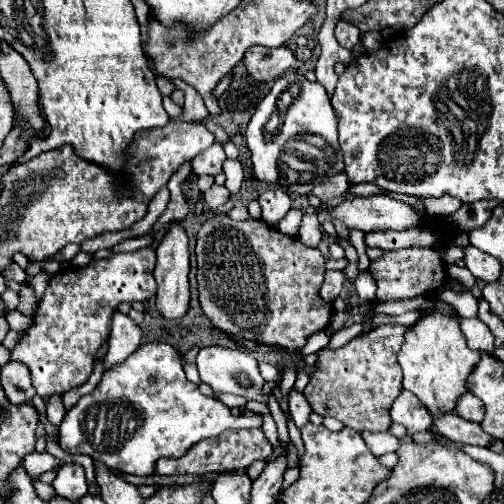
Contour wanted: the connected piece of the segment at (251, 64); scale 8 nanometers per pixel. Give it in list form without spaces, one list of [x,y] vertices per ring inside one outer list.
[[[251,46],[245,52],[245,66],[249,70],[249,74],[259,80],[259,82],[267,82],[267,80],[275,80],[279,78],[285,70],[295,68],[295,56],[289,48],[281,46],[281,48],[265,48],[265,46]]]

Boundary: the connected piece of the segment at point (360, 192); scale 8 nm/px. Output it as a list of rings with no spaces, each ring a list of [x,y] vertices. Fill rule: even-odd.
[[[363,183],[358,185],[350,186],[350,191],[356,197],[369,197],[372,195],[384,195],[386,190],[379,188],[379,186],[375,186],[375,184],[371,183]]]

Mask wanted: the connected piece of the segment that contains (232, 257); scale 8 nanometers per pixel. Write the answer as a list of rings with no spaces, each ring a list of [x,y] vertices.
[[[227,214],[207,218],[197,234],[197,284],[199,304],[205,316],[223,332],[253,340],[265,346],[281,346],[287,350],[301,350],[311,334],[323,330],[333,316],[331,308],[321,300],[319,288],[325,276],[325,260],[317,248],[309,248],[281,234],[259,220],[237,222]]]

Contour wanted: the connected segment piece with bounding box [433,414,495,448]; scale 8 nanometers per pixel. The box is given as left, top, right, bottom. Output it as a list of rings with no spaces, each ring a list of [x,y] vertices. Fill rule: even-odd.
[[[457,414],[441,416],[441,420],[433,420],[433,426],[437,428],[439,434],[443,434],[447,440],[457,444],[473,444],[473,446],[489,448],[495,442],[493,436],[483,432],[481,424],[461,420]]]

